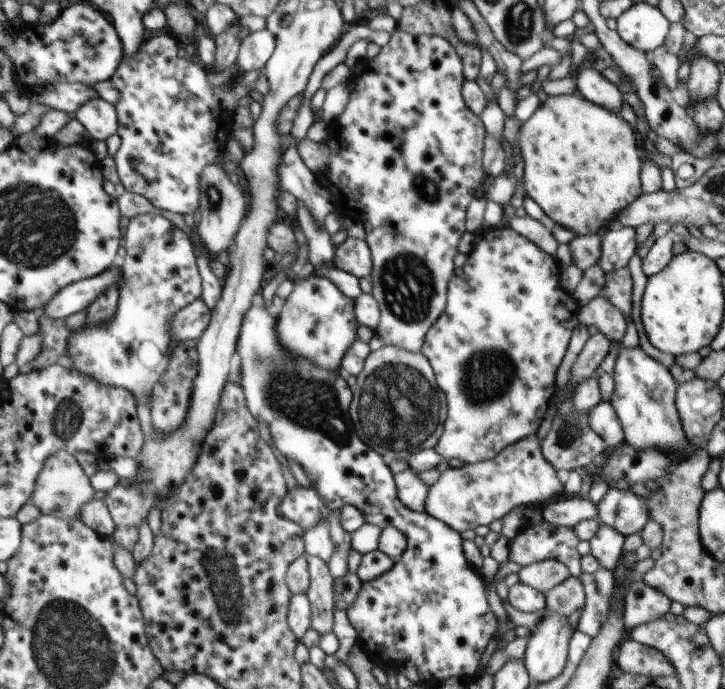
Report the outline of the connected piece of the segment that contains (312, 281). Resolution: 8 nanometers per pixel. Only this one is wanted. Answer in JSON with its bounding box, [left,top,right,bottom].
[276,274,358,371]

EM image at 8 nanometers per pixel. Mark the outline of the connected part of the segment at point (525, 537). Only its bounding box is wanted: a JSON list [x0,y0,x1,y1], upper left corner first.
[509,520,581,577]

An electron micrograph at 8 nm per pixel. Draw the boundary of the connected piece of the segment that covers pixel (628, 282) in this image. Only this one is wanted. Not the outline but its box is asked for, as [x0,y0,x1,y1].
[601,266,633,321]

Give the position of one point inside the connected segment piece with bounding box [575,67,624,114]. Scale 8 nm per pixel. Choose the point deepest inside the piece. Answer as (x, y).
(594, 87)

